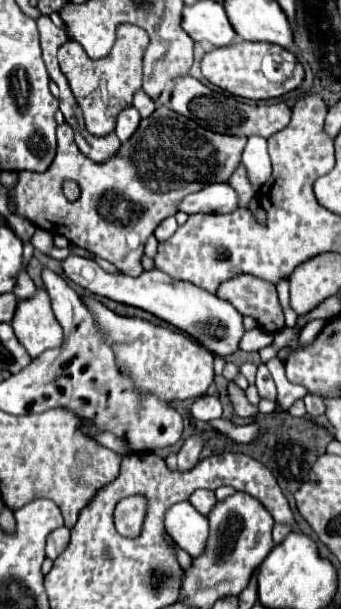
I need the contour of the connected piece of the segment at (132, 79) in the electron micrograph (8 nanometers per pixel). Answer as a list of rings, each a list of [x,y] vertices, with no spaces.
[[[119,25],[117,29],[117,41],[111,49],[111,53],[103,59],[91,59],[83,47],[75,41],[67,41],[59,49],[59,67],[65,73],[71,91],[83,109],[87,131],[95,137],[105,137],[113,133],[117,115],[131,105],[133,95],[141,89],[143,81],[143,51],[147,49],[147,31],[135,25]]]

